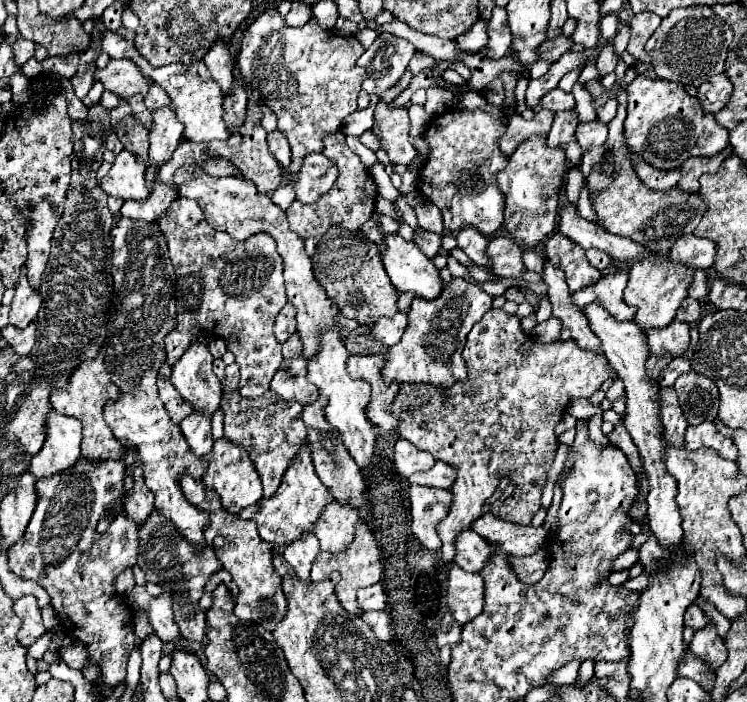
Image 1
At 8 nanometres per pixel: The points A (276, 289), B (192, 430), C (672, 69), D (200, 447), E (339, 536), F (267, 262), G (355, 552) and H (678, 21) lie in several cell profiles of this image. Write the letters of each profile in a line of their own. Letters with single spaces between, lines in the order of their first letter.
A F
B D
C H
E
G

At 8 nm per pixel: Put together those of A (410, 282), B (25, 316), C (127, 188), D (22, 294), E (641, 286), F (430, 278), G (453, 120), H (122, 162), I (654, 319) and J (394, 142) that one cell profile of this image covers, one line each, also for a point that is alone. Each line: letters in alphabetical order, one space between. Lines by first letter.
A F
B D
C H
E I
G
J

